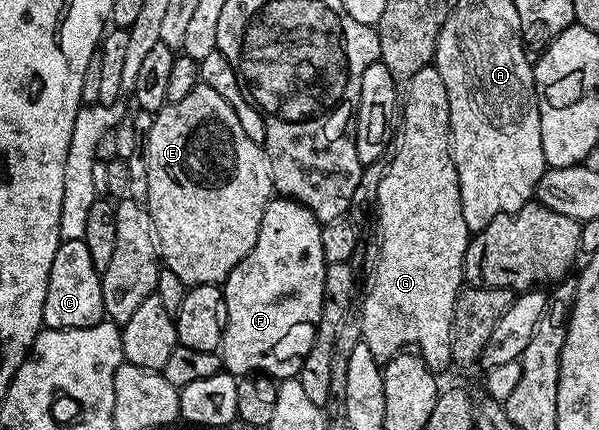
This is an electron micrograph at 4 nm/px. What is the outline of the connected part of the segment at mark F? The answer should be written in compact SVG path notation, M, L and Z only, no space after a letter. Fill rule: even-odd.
M277 196L267 204L267 208L263 212L263 224L259 224L259 236L255 240L255 248L251 248L251 252L230 272L229 277L223 283L227 320L225 321L225 335L221 338L219 353L224 369L228 373L234 376L244 376L256 372L268 374L274 380L295 378L300 375L303 360L307 356L307 352L311 352L311 344L317 335L317 322L321 318L321 309L325 299L325 268L327 263L323 256L321 227L322 223L317 221L317 217L303 204L293 201L292 198Z

